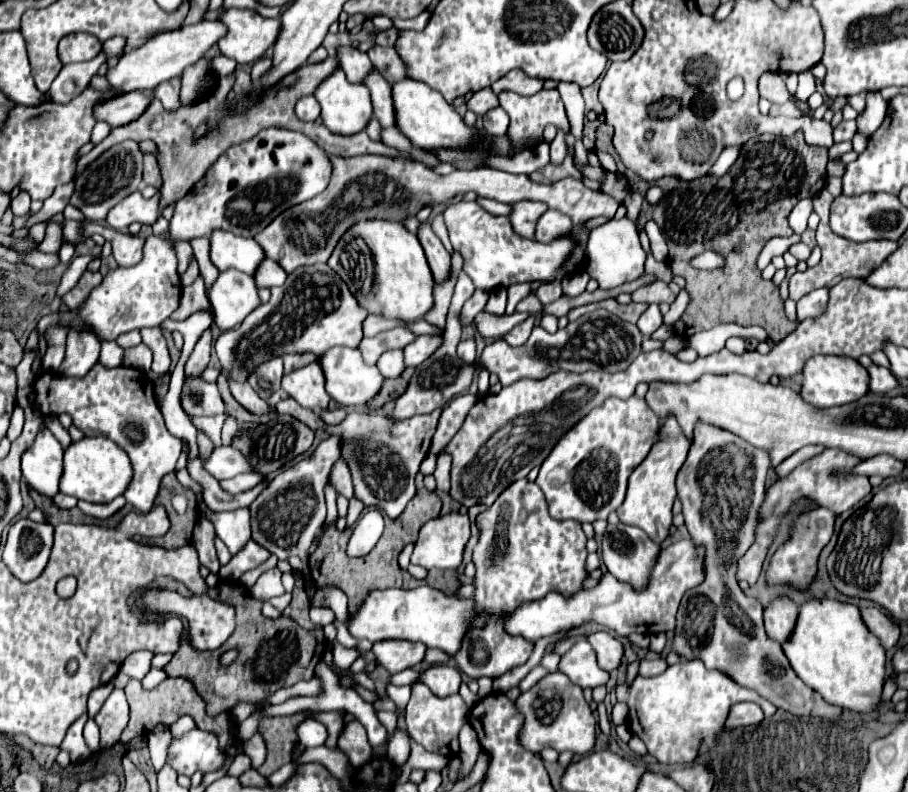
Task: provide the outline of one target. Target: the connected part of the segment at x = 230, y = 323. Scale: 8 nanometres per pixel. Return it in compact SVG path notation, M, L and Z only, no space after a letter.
M234 270L220 272L210 290L210 302L214 306L216 326L222 332L242 324L244 318L262 304L254 278Z

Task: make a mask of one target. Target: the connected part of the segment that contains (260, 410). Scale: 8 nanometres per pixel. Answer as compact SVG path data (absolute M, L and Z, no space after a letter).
M230 384L230 392L232 396L250 412L250 414L268 414L270 408L266 404L266 400L262 400L252 388L250 384Z

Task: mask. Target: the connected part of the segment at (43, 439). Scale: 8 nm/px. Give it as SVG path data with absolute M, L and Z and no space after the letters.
M50 430L38 432L34 444L22 456L22 476L40 494L54 498L60 492L64 470L62 446Z

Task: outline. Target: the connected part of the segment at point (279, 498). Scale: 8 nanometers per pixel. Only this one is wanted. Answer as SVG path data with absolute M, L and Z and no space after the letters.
M330 436L306 460L298 462L296 466L280 472L274 480L270 480L262 494L248 506L252 516L254 540L268 552L276 554L280 560L298 556L302 562L308 562L310 558L308 550L326 518L324 488L334 460L340 458L338 452L340 444L338 440L334 440L334 436Z

